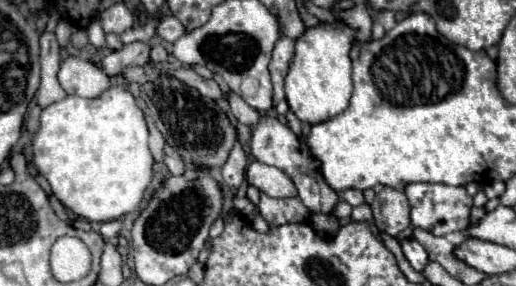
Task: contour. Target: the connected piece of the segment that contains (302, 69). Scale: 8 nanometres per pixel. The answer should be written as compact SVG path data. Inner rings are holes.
M340 18L334 22L320 22L306 28L294 44L294 58L284 78L284 90L290 110L306 124L318 124L334 118L348 108L352 96L352 62L350 50L356 40L356 30Z

